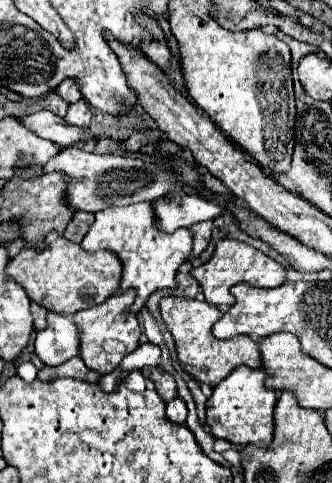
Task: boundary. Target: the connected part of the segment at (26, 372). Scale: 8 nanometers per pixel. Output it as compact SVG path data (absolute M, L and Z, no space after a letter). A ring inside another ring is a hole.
M23 362L17 368L17 374L25 380L25 382L33 382L37 378L37 368L31 362Z

